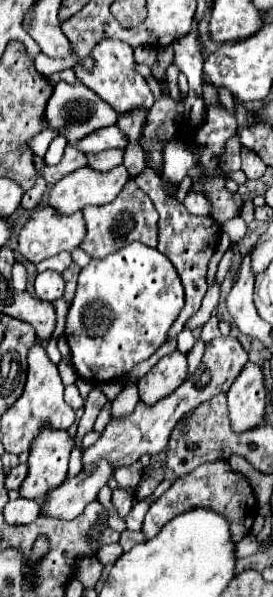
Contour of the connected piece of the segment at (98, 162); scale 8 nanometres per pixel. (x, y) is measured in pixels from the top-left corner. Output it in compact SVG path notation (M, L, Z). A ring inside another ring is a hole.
M107 149L97 155L87 155L89 157L89 167L97 171L109 171L117 165L123 163L123 149Z

